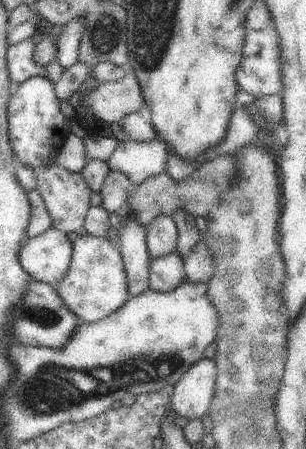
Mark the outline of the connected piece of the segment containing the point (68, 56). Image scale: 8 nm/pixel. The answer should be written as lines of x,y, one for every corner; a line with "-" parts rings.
73,18
67,25
64,25
63,30
56,33
55,60
64,70
78,61
78,47
83,32
82,18

